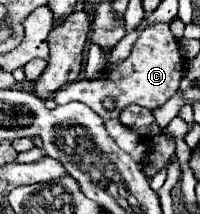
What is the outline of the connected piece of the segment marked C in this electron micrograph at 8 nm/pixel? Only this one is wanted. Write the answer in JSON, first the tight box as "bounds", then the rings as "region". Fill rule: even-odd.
{"bounds":[54,24,184,121],"region":[[[148,24],[138,34],[128,60],[110,64],[108,68],[104,68],[100,78],[78,80],[78,82],[62,88],[60,92],[56,92],[54,102],[57,105],[65,105],[72,101],[82,102],[106,121],[118,118],[120,112],[130,104],[138,104],[148,110],[160,108],[170,96],[176,94],[182,74],[184,74],[184,58],[178,50],[178,40],[170,32],[170,26],[168,24]],[[106,96],[112,96],[116,100],[116,108],[112,111],[107,111],[103,106],[102,100]]]}

